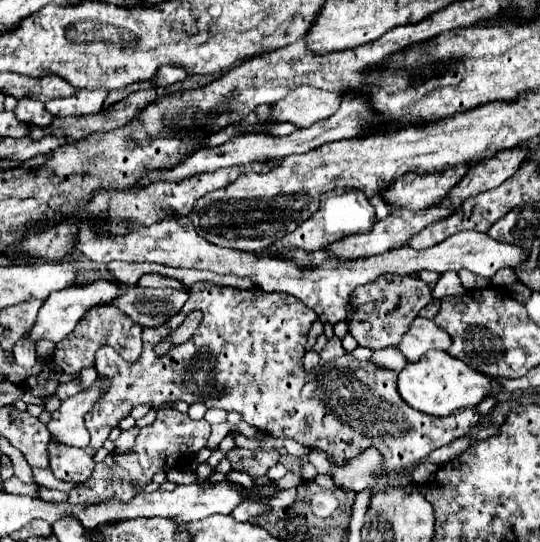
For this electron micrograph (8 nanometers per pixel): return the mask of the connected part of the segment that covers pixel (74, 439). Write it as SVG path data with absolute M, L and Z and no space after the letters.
M98 378L88 392L80 392L60 404L60 408L52 414L52 420L48 422L52 440L76 448L88 446L90 434L86 432L86 428L82 428L82 418L96 404L96 398L104 394L104 386L108 386L106 378Z

